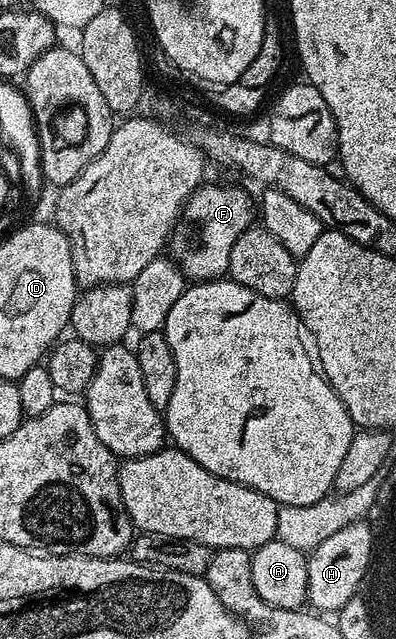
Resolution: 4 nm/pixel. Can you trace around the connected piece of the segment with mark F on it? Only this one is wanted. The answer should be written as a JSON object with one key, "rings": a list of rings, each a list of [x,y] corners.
{"rings":[[[201,184],[183,204],[178,225],[169,239],[169,257],[178,266],[184,279],[192,283],[221,278],[229,268],[229,252],[237,236],[245,232],[257,218],[257,206],[239,186],[207,186]]]}

